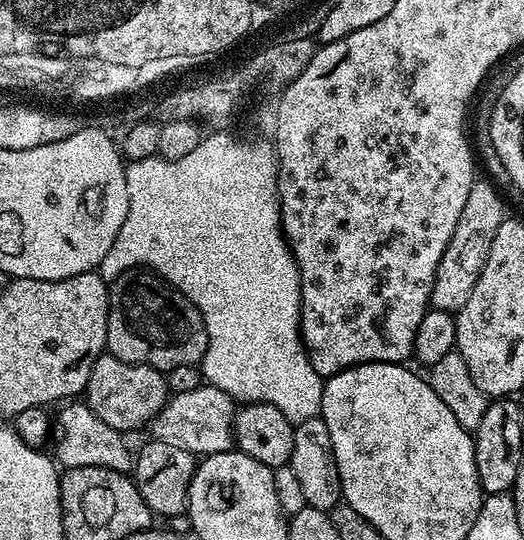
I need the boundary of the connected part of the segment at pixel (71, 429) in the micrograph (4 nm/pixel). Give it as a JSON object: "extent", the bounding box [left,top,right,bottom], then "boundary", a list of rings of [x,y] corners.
{"extent":[51,400,135,474],"boundary":[[[73,400],[62,408],[51,422],[51,446],[56,461],[65,470],[71,468],[107,468],[120,474],[129,474],[135,461],[134,451],[129,451],[125,443],[126,435],[120,430],[111,428],[111,424],[103,424],[95,412],[91,412],[88,404],[81,400]]]}

